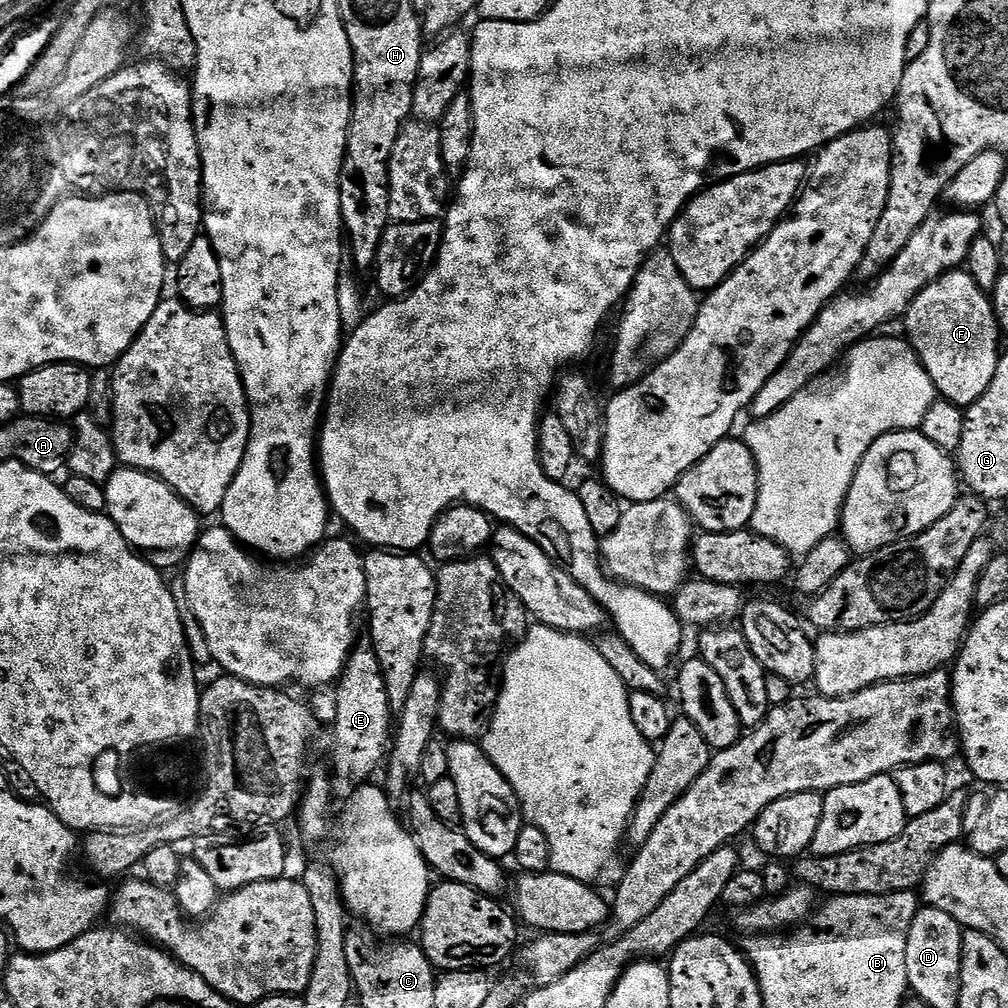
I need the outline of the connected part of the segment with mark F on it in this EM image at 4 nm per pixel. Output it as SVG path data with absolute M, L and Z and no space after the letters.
M953 270L927 284L912 299L902 324L908 327L906 339L943 399L967 406L986 394L1002 355L1002 333L989 293L980 289L968 271Z

